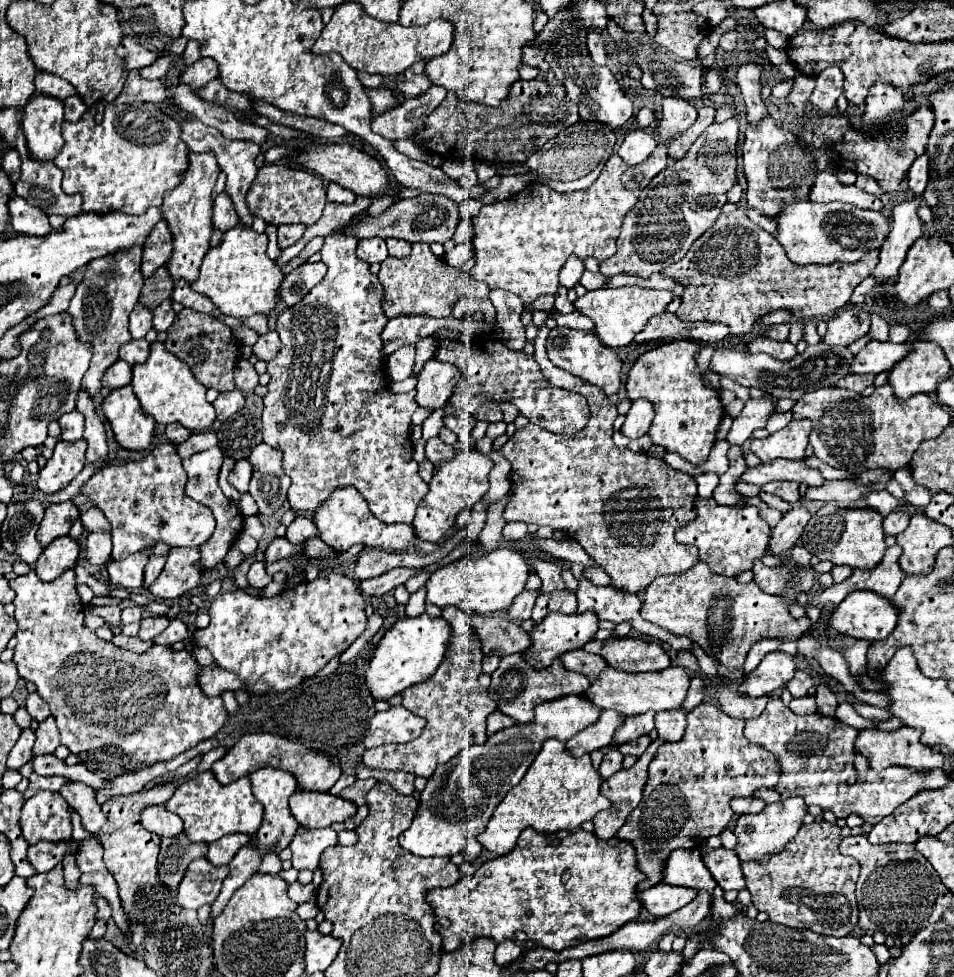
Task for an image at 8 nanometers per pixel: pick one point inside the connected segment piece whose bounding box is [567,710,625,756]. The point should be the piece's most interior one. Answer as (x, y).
(599, 735)

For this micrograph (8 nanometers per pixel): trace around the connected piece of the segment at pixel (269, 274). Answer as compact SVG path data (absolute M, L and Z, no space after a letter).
M237 224L223 234L223 240L211 248L201 264L201 274L189 286L195 292L201 292L213 300L213 304L229 316L247 318L255 312L271 312L275 306L273 298L277 288L283 282L283 272L275 266L275 262L265 254L267 250L267 234L257 234L251 226Z

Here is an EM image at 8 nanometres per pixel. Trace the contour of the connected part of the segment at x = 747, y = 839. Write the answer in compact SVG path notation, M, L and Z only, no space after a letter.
M791 796L783 802L775 802L775 804L767 804L759 814L743 814L739 816L739 820L735 822L735 836L739 840L737 844L737 856L739 860L769 860L769 856L781 852L781 848L785 848L795 834L799 832L799 828L803 826L803 816L807 814L807 804L803 800L803 796Z

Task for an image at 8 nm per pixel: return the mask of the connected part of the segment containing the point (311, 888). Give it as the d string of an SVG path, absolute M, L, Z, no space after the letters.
M298 880L288 885L288 896L297 904L315 900L317 887L313 883L301 884Z

